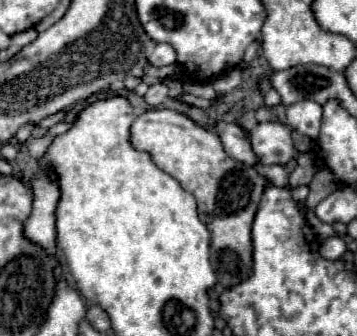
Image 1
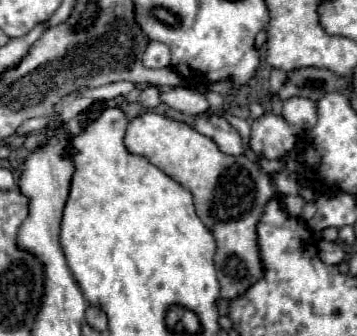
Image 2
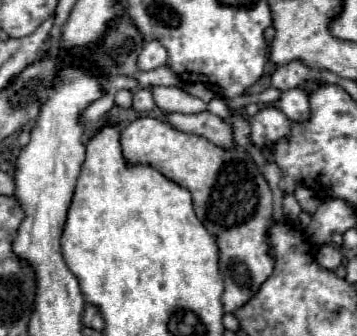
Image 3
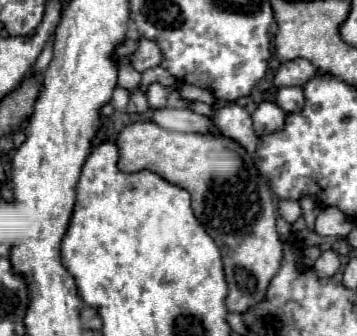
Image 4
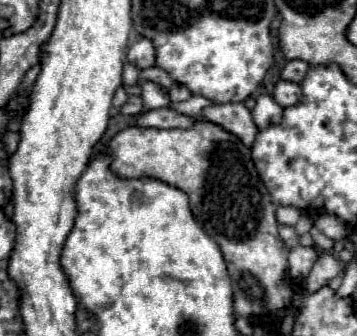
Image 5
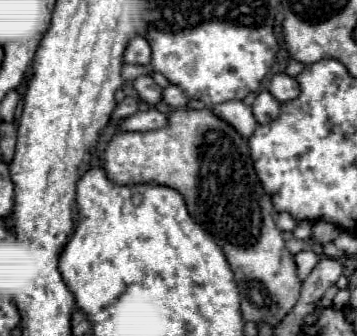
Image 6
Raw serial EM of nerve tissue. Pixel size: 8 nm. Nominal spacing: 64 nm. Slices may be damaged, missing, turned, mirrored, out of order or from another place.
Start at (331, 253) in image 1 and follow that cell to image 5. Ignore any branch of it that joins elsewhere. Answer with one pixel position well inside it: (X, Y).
(325, 269)

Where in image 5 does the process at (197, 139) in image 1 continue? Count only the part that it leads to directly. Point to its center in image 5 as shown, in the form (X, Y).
(211, 165)

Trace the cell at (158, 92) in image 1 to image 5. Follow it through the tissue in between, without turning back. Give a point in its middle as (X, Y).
(134, 107)

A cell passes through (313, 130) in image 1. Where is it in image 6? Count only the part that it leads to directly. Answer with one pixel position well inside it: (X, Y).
(284, 88)

